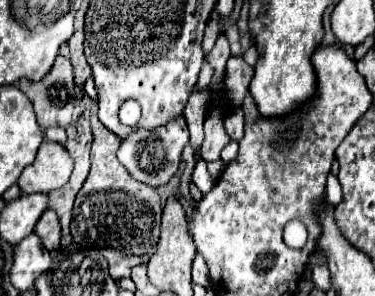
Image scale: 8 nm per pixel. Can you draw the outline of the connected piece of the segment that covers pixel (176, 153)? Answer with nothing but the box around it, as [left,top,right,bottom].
[118,116,188,188]

